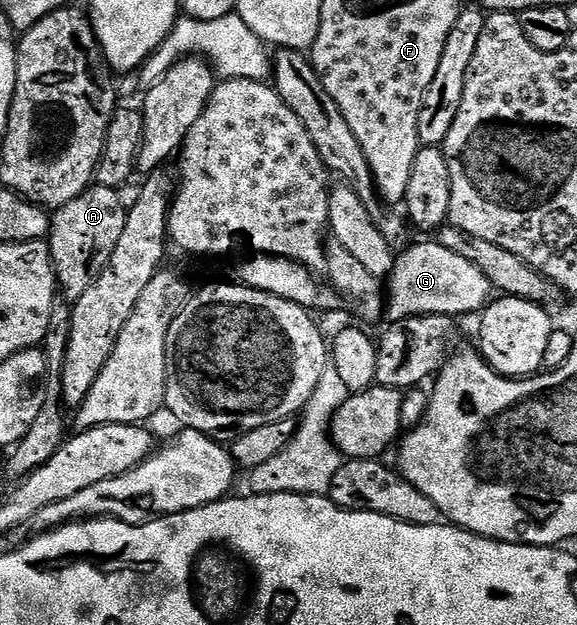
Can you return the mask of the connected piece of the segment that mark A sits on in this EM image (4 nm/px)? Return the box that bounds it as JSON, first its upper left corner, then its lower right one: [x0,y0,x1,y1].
[46,186,128,302]

